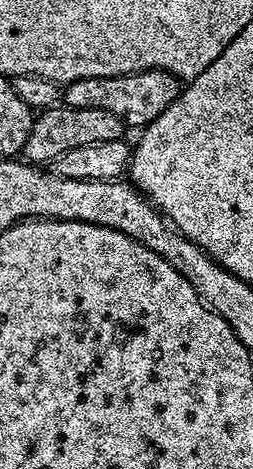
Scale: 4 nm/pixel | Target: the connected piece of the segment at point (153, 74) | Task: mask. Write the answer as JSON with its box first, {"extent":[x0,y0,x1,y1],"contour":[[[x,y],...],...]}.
{"extent":[60,69,180,127],"contour":[[[145,69],[128,75],[108,75],[107,77],[89,77],[69,82],[61,90],[60,97],[68,109],[99,109],[108,111],[120,119],[123,126],[138,125],[144,127],[166,110],[180,92],[179,78],[173,77],[163,69]]]}

